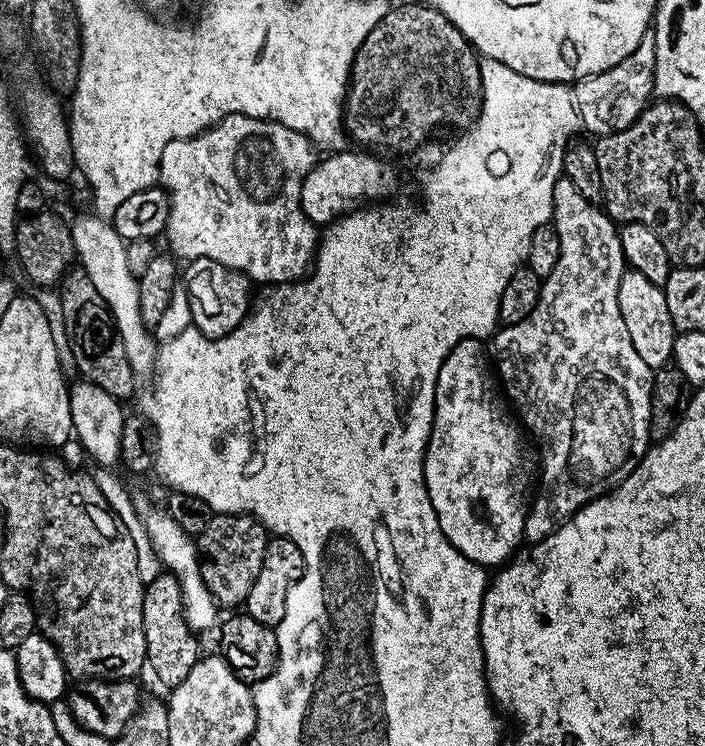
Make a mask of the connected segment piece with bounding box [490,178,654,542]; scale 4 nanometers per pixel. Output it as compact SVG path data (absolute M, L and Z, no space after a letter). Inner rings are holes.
M565 178L557 180L554 186L551 223L555 227L562 246L558 266L554 266L554 270L549 276L543 277L540 285L540 297L531 314L522 322L501 327L491 341L493 344L490 344L491 351L494 353L494 368L498 373L499 383L506 393L511 407L518 413L523 427L527 429L531 439L538 445L538 452L542 457L542 471L538 476L539 488L531 501L526 526L524 527L524 540L528 542L545 540L551 532L556 531L560 525L565 524L569 518L574 516L579 508L586 507L590 501L597 500L599 496L606 496L613 488L617 488L634 471L640 459L644 457L644 453L648 451L650 429L652 427L652 378L654 370L650 366L646 366L646 362L642 362L641 356L638 355L638 350L634 350L634 342L630 342L630 334L626 331L626 322L622 322L622 310L618 306L618 290L626 271L626 261L622 254L617 225L601 205L591 204L578 192L574 183Z

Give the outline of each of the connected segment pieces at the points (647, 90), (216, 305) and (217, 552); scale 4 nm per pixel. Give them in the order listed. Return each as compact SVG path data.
M649 34L642 38L642 42L638 42L638 50L622 58L618 66L610 66L610 70L602 70L602 74L575 81L572 97L583 131L593 132L593 137L599 138L630 127L653 99L655 62L656 38Z
M198 258L187 265L182 272L182 288L188 291L188 312L192 315L195 331L211 340L222 338L235 332L250 311L253 299L248 277L238 270L222 266L222 262L214 262L210 258Z
M221 512L213 515L211 522L206 526L206 530L202 530L202 534L195 537L196 552L200 555L200 573L202 574L202 582L206 586L206 590L210 590L210 594L216 599L217 605L221 609L232 608L235 604L243 605L247 601L250 594L250 586L254 586L254 578L258 578L258 570L262 570L262 558L266 554L266 546L270 539L270 533L260 521L254 519L253 516L239 516L238 514L230 514L229 512Z

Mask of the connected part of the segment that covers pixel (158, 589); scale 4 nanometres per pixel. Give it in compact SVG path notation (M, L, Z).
M161 571L152 582L144 586L144 601L142 602L142 626L146 630L146 654L148 655L146 664L156 675L156 680L160 684L165 684L165 689L171 690L178 686L178 682L182 682L182 678L186 678L186 674L190 674L190 670L194 670L194 666L202 659L202 651L200 652L200 644L197 633L193 632L192 627L186 622L184 617L184 599L182 598L182 590L180 584L171 572Z

